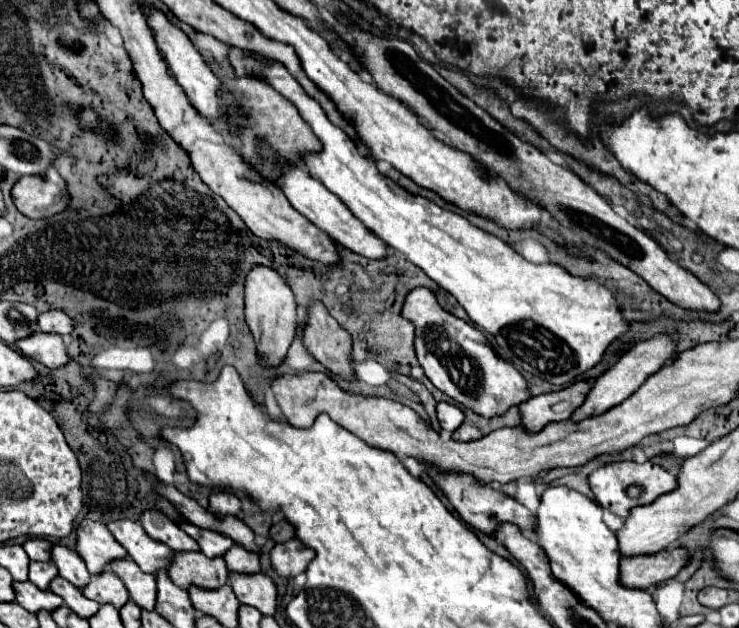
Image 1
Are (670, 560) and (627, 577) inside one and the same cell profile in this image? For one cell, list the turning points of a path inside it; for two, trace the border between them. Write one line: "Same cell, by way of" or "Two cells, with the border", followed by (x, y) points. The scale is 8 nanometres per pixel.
Same cell, by way of (648, 563)

